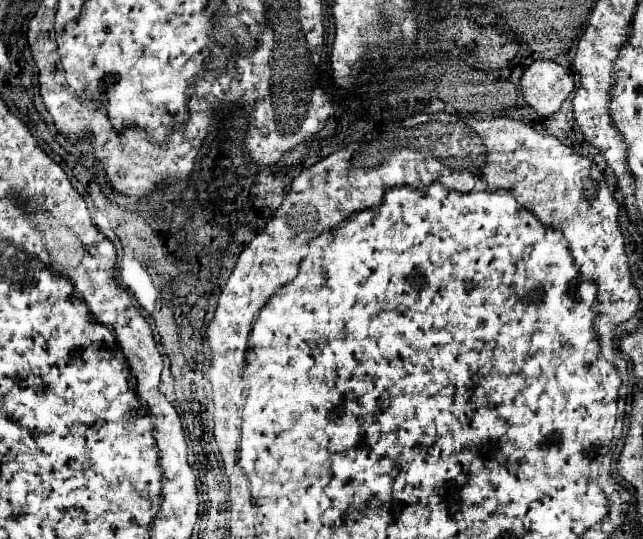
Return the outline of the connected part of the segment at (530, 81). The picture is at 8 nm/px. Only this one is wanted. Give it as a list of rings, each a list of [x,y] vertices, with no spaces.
[[[534,61],[520,77],[520,93],[524,101],[542,117],[560,109],[572,93],[574,81],[570,73],[554,61]]]

